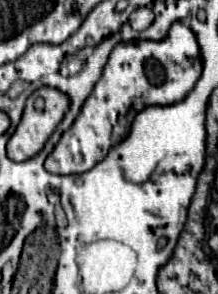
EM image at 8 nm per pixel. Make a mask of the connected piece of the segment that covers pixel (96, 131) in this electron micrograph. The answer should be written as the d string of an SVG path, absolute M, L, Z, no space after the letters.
M175 21L161 41L133 41L113 47L103 75L97 81L93 93L83 103L83 109L71 129L67 129L45 161L45 169L55 175L85 173L99 163L109 149L119 143L131 127L131 121L139 111L149 105L173 105L187 97L201 75L201 51L195 33L189 25Z

